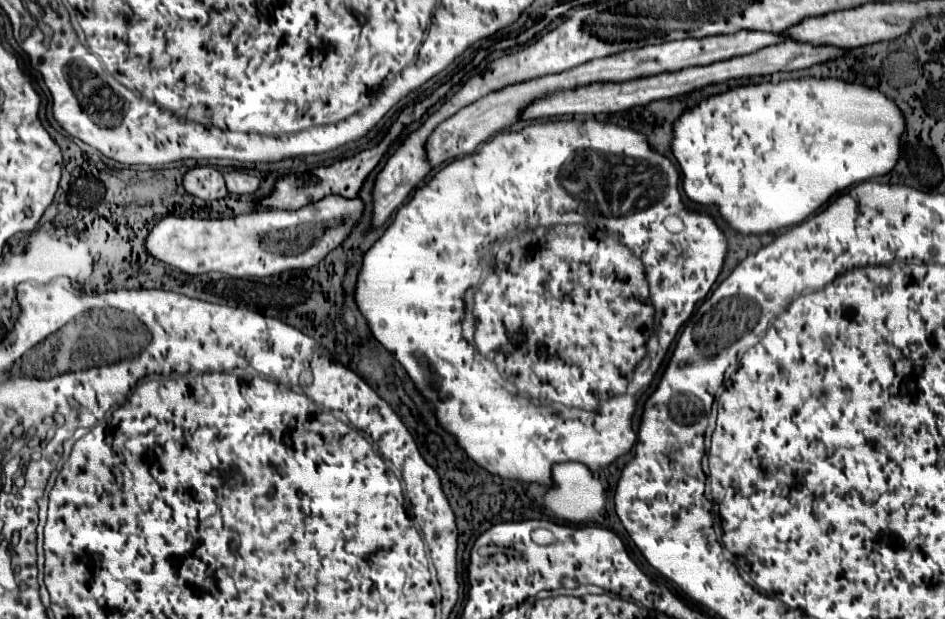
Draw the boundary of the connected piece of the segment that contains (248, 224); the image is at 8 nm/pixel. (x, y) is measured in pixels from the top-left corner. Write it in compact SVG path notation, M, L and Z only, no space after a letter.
M326 196L324 200L302 206L300 210L266 210L254 214L242 214L236 218L224 220L202 220L202 218L162 218L146 238L148 254L156 260L170 264L186 274L204 274L204 272L222 272L236 278L250 276L272 276L286 270L308 270L320 264L326 254L344 244L352 234L354 226L364 216L364 202L360 198L346 200L342 196Z

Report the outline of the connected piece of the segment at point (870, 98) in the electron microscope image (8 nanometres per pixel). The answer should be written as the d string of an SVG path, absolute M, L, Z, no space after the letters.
M790 78L778 84L772 82L762 82L762 84L746 84L746 86L736 86L730 88L728 92L722 94L714 94L708 96L704 100L700 100L698 104L686 108L672 124L672 154L680 166L682 172L682 188L684 194L688 196L690 202L700 204L700 206L708 206L708 208L716 208L718 214L722 216L722 220L736 230L742 236L750 236L750 234L766 234L766 232L774 232L780 228L788 228L788 226L796 226L802 220L806 220L810 214L814 214L824 202L828 202L828 198L832 198L836 192L846 190L852 184L864 182L868 178L874 176L882 176L894 170L898 158L900 158L900 148L902 148L902 134L906 132L906 120L902 110L896 106L894 100L886 98L880 90L870 88L866 84L856 84L856 82L846 82L840 78Z

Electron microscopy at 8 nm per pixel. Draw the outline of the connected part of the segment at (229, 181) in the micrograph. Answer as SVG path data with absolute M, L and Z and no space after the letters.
M230 172L230 174L224 174L224 178L230 194L254 194L260 190L260 180L244 172Z

